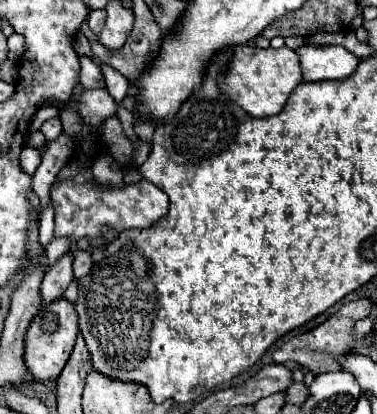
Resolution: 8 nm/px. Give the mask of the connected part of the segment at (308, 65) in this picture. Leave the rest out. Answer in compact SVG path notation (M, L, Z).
M304 45L298 49L300 65L304 73L304 81L334 81L334 79L346 79L350 77L360 57L350 55L344 47L316 47L316 45Z

